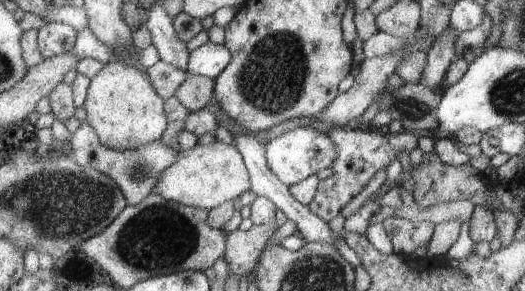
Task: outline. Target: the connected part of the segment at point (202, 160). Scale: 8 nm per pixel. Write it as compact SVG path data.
M221 141L208 145L197 144L190 150L181 149L178 160L160 174L154 193L170 202L212 210L251 190L251 176L244 157L236 145Z

